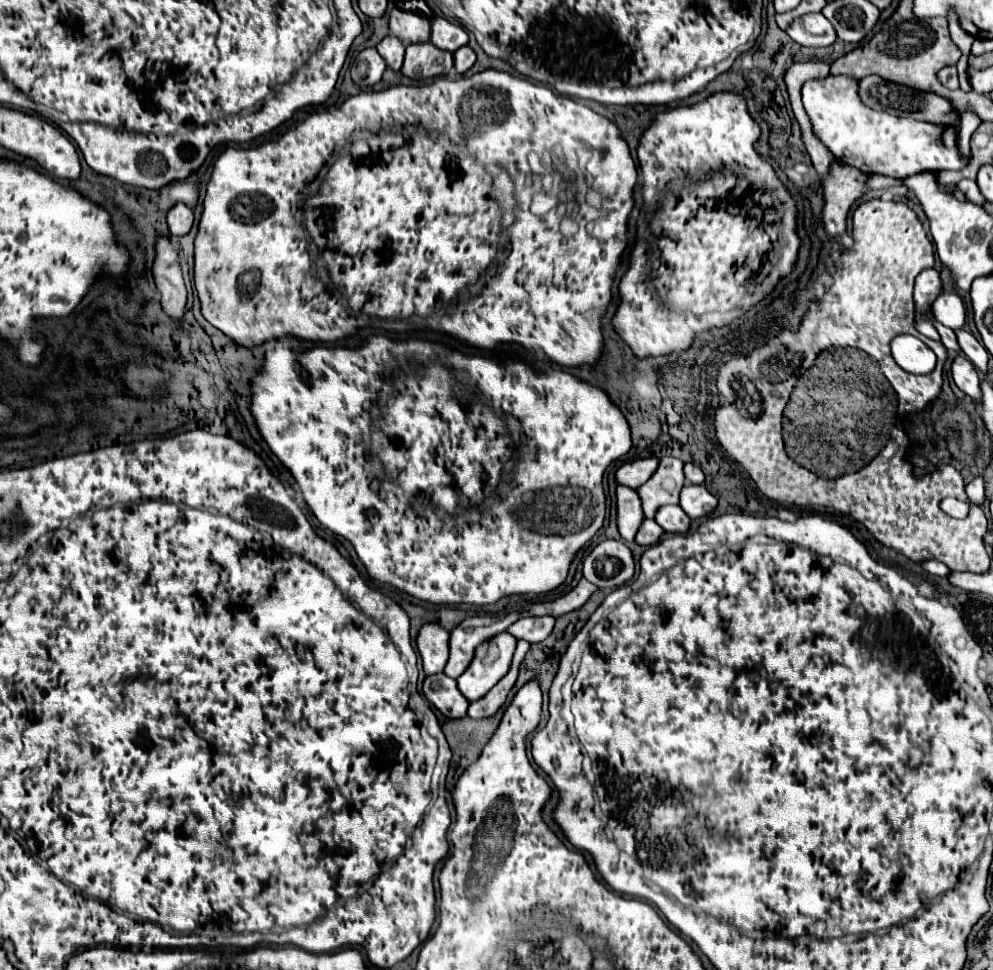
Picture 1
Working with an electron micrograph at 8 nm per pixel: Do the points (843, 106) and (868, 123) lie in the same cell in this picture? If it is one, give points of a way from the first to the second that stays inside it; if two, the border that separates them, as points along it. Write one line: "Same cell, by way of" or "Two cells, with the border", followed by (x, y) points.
Same cell, by way of (856, 111)

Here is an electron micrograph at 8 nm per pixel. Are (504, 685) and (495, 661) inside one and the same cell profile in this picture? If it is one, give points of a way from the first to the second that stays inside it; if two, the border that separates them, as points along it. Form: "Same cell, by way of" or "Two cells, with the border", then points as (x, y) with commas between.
Two cells, with the border (470, 703), (483, 698), (509, 672), (518, 641)

